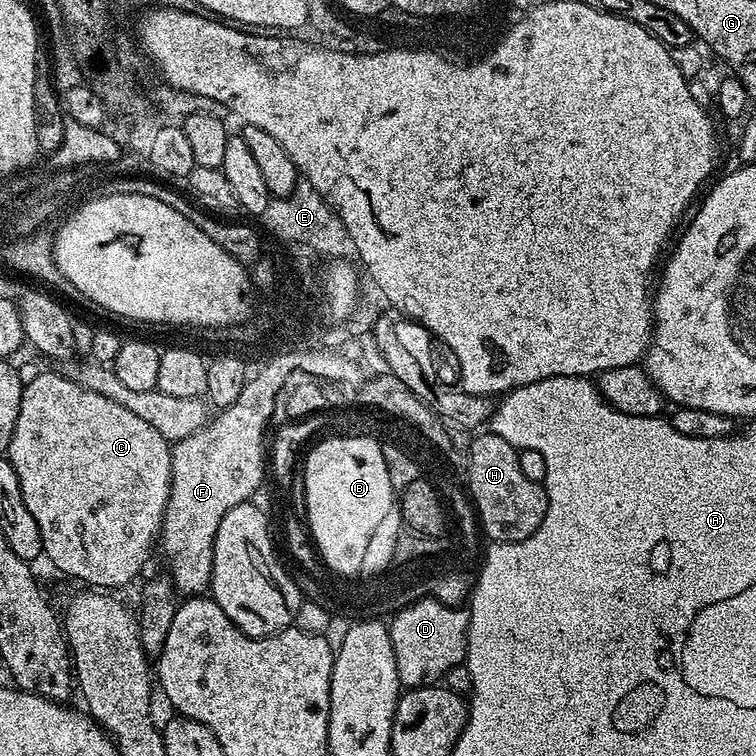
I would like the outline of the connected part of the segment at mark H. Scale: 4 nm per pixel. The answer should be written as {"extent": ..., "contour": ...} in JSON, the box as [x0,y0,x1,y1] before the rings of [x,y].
{"extent":[468,430,548,544],"contour":[[[484,430],[472,437],[468,463],[471,465],[474,516],[477,521],[480,519],[485,534],[489,536],[487,539],[501,544],[513,544],[530,538],[530,534],[534,534],[544,520],[548,499],[543,483],[522,474],[520,452],[517,448],[510,446],[506,438]]]}

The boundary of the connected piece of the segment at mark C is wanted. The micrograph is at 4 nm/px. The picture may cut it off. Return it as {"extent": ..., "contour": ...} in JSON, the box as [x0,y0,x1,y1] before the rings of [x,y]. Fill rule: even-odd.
{"extent":[6,372,172,590],"contour":[[[44,372],[41,376],[36,376],[31,381],[30,379],[24,385],[24,393],[22,394],[22,402],[18,410],[18,422],[14,426],[14,434],[12,441],[8,444],[6,459],[9,460],[14,466],[14,470],[18,474],[18,482],[22,486],[22,498],[26,498],[26,510],[30,510],[30,514],[34,518],[34,522],[38,522],[38,534],[42,534],[42,546],[44,547],[43,559],[49,560],[54,567],[60,572],[65,572],[68,576],[73,576],[76,580],[81,580],[81,585],[91,586],[96,590],[116,590],[112,588],[120,588],[123,584],[128,584],[140,571],[144,568],[144,563],[148,560],[148,555],[151,554],[152,548],[154,552],[154,545],[157,543],[160,535],[160,527],[164,521],[164,511],[168,505],[168,495],[170,494],[170,486],[172,485],[172,449],[169,441],[162,438],[162,434],[158,434],[158,430],[154,430],[154,426],[150,426],[143,420],[138,418],[130,410],[126,410],[126,406],[118,406],[118,402],[110,402],[110,398],[102,398],[102,394],[94,394],[94,390],[86,390],[82,386],[78,386],[72,380],[69,380],[67,375],[56,372]]]}

